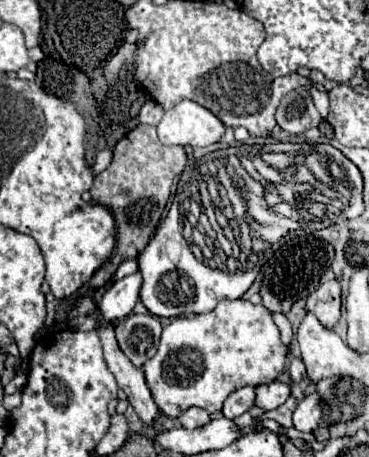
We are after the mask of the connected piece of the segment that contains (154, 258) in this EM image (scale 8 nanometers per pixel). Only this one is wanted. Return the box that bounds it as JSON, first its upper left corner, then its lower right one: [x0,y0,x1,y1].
[137,197,261,317]

